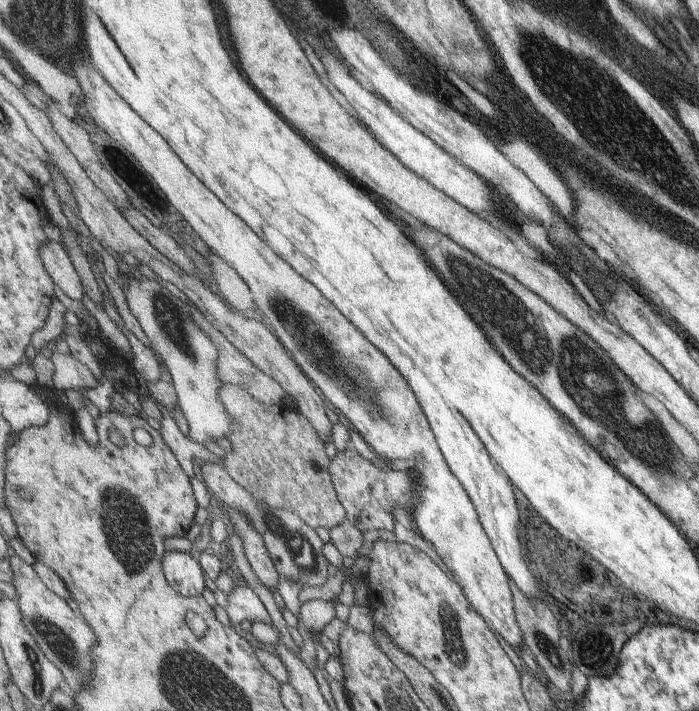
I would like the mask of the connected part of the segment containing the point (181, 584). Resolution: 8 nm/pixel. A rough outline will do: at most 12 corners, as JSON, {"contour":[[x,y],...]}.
{"contour":[[169,551],[165,573],[180,594],[202,597],[206,574],[192,553]]}

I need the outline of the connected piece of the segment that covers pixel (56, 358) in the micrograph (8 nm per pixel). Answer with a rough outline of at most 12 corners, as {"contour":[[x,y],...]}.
{"contour":[[71,354],[53,356],[57,389],[100,386],[96,374]]}

